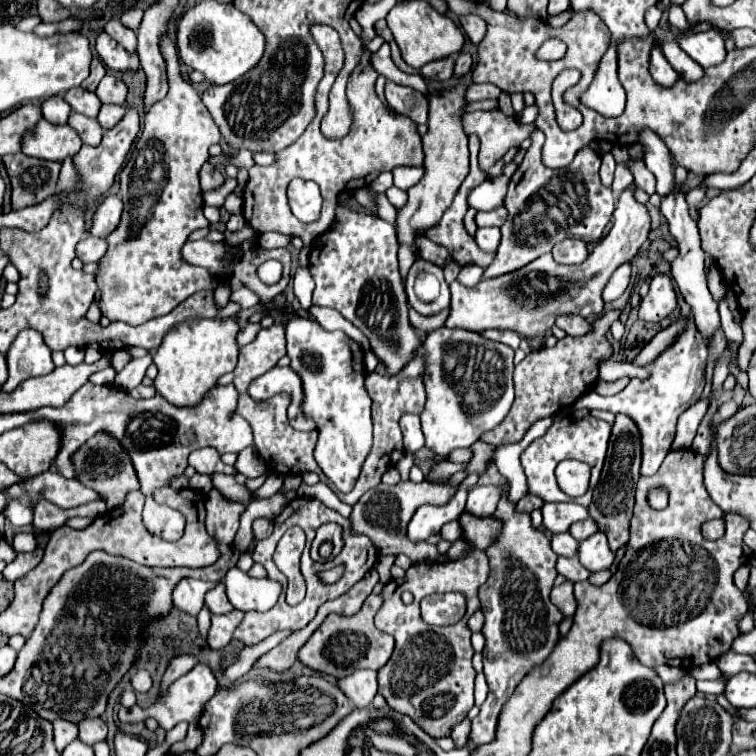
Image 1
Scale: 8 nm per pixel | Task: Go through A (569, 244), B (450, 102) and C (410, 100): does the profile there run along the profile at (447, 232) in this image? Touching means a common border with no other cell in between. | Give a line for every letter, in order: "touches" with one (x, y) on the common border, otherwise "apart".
A: apart
B: touches (458, 188)
C: apart

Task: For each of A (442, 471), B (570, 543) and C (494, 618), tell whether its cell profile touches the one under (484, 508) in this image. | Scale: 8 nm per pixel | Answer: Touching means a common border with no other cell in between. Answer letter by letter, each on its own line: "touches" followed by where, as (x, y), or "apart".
A: apart
B: apart
C: touches (497, 501)

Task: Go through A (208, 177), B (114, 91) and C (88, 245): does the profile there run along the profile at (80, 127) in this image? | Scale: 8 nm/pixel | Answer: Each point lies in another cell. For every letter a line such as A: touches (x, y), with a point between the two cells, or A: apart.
A: apart
B: apart
C: apart

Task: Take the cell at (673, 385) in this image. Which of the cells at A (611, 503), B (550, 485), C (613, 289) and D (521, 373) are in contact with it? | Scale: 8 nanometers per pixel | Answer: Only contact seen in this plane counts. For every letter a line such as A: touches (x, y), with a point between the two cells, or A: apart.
A: touches (639, 437)
B: touches (581, 408)
C: apart
D: touches (580, 396)

